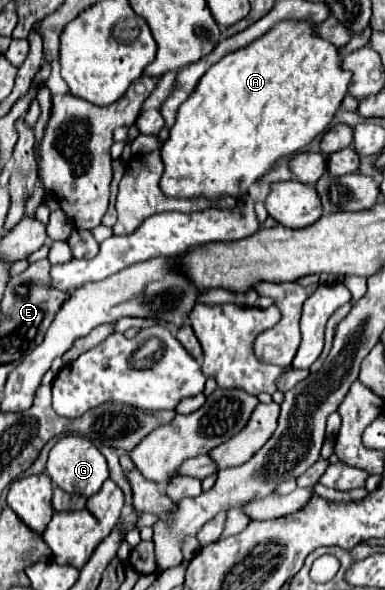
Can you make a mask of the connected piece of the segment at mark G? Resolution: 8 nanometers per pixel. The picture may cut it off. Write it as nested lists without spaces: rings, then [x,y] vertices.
[[[68,434],[54,444],[54,448],[48,454],[46,468],[48,468],[48,476],[58,488],[68,490],[70,494],[86,496],[86,498],[94,496],[102,488],[102,484],[108,480],[108,466],[100,450],[90,440],[76,434]]]

